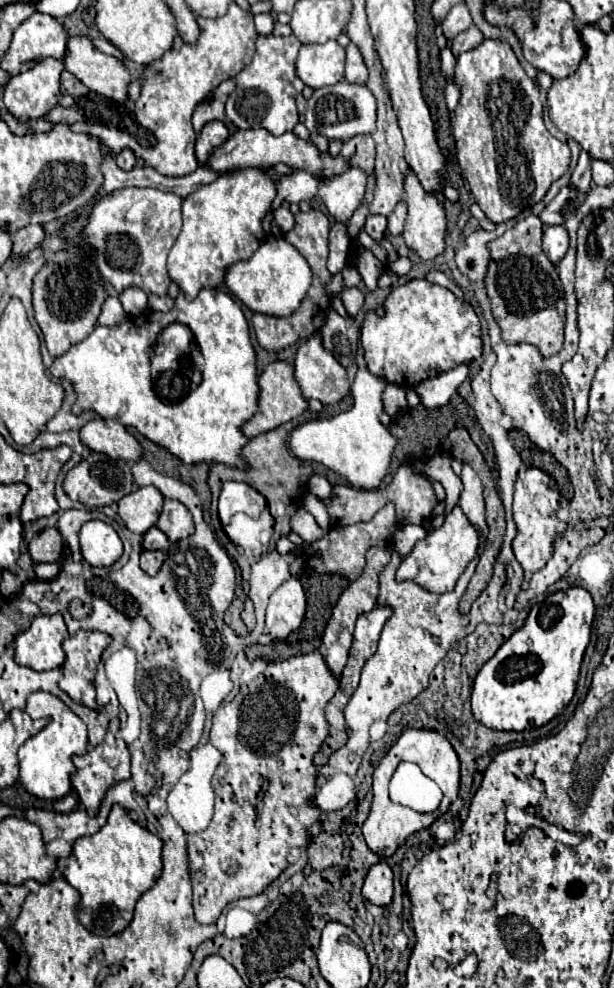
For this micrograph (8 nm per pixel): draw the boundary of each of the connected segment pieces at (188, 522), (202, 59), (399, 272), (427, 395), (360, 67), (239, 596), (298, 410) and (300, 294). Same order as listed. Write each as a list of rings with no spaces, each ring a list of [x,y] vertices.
[[[164,500],[164,510],[156,522],[156,526],[168,536],[170,542],[178,542],[180,538],[188,538],[194,532],[192,514],[178,500]]]
[[[234,2],[220,18],[198,16],[198,26],[200,36],[196,44],[184,44],[178,50],[172,48],[156,62],[146,64],[142,72],[142,92],[134,114],[142,126],[164,126],[164,140],[154,148],[140,148],[134,152],[164,176],[186,176],[198,168],[194,154],[196,132],[192,128],[192,112],[222,80],[236,76],[244,66],[248,66],[256,50],[254,44],[258,34],[254,30],[252,14]]]
[[[398,258],[396,262],[392,262],[392,264],[388,266],[388,270],[394,272],[396,276],[406,276],[406,274],[410,272],[411,268],[412,263],[408,258]]]
[[[456,368],[456,370],[448,370],[444,374],[438,374],[434,378],[428,378],[424,382],[420,382],[418,386],[414,386],[412,390],[420,396],[420,404],[426,410],[434,410],[440,408],[444,404],[448,404],[448,400],[452,398],[452,394],[456,392],[456,388],[460,386],[460,382],[466,378],[466,368]]]
[[[354,44],[346,46],[346,70],[344,70],[344,80],[346,82],[356,82],[364,84],[368,80],[368,68],[364,66],[362,54]]]
[[[236,586],[234,600],[232,600],[230,608],[224,612],[224,620],[228,622],[228,626],[230,626],[238,636],[248,636],[248,630],[246,630],[246,626],[244,626],[244,624],[242,624],[242,620],[240,620],[242,604],[244,604],[244,594],[242,594],[242,588],[240,588],[240,586]]]
[[[272,362],[272,364],[268,364],[268,366],[264,368],[264,372],[260,374],[260,378],[258,378],[258,386],[260,386],[260,392],[258,392],[258,410],[256,410],[256,414],[240,428],[246,438],[254,438],[254,436],[258,436],[258,434],[262,434],[262,432],[274,430],[274,428],[278,428],[280,424],[288,422],[288,420],[294,420],[294,418],[300,416],[304,410],[308,410],[308,402],[306,402],[306,398],[302,396],[298,382],[294,380],[294,366],[288,364],[288,362]]]
[[[284,238],[274,242],[262,242],[260,248],[252,254],[252,258],[234,262],[224,276],[224,284],[242,304],[246,304],[252,312],[270,316],[290,316],[306,296],[310,280],[312,272],[308,262]]]

